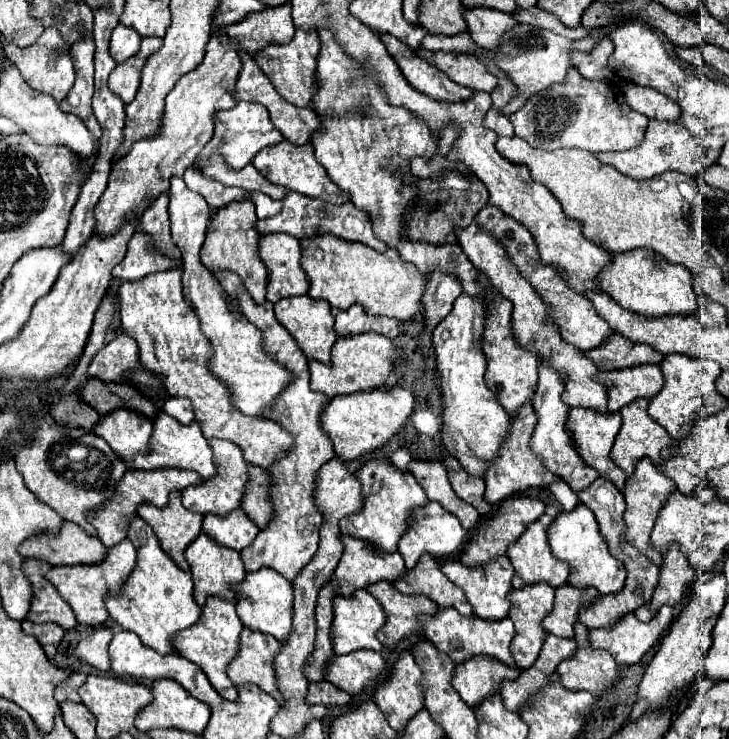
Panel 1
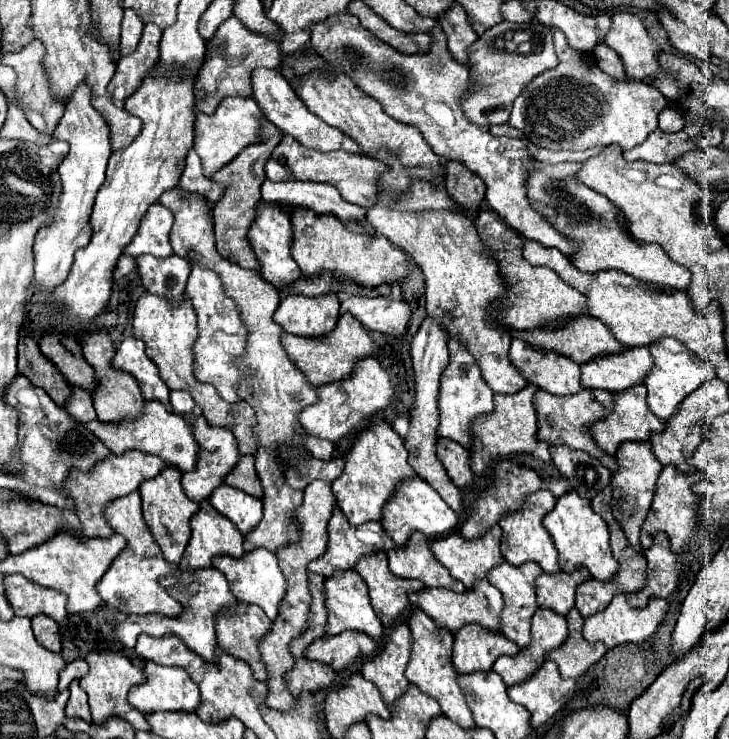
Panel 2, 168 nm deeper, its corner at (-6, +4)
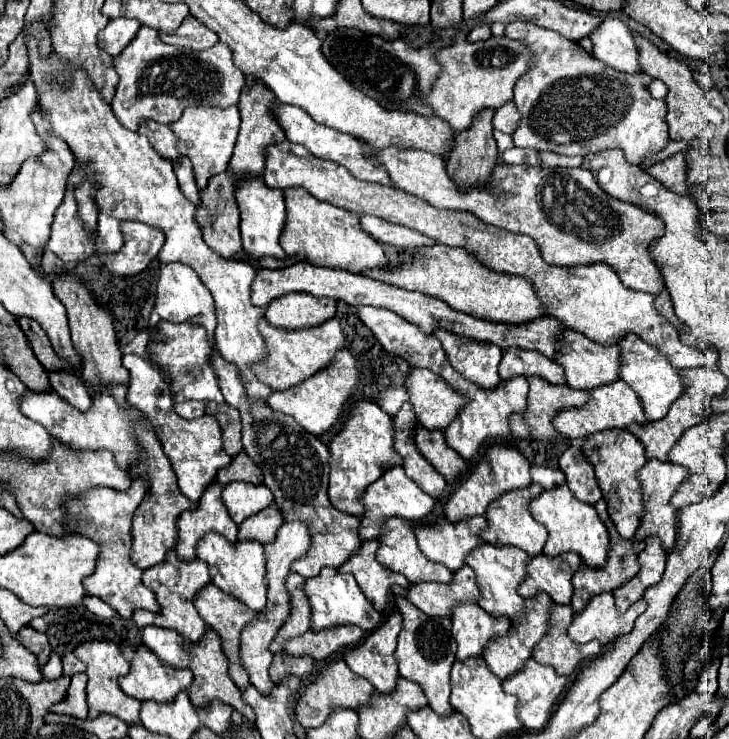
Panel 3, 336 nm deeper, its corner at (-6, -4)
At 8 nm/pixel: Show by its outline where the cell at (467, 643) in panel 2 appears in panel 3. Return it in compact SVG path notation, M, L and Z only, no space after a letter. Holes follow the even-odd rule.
M458 603L452 609L452 635L458 643L456 657L460 661L468 657L478 657L484 645L498 635L506 635L510 629L508 619L492 619L480 605Z

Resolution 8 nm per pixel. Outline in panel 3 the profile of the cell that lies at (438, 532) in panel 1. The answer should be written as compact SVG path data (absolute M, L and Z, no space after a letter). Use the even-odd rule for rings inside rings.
M388 467L376 483L370 483L368 491L364 493L364 515L360 517L358 535L360 539L378 539L382 533L382 517L402 517L412 523L424 521L434 511L434 499L424 493L412 479L406 477L402 467Z

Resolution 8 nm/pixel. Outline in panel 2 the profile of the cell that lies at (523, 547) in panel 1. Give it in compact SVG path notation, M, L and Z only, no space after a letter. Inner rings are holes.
M540 489L538 493L532 493L532 497L528 499L528 507L524 507L522 511L518 513L512 513L508 517L502 517L500 519L500 527L504 531L504 539L502 539L502 555L504 559L514 565L514 567L520 567L524 565L526 561L534 561L538 563L544 573L558 573L560 571L560 565L558 565L558 551L556 547L552 545L552 539L550 539L550 533L542 527L542 519L554 509L554 503L556 503L556 497L546 491L546 489Z

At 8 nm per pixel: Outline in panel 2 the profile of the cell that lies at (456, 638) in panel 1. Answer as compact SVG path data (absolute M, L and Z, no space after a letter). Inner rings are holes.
M480 581L476 583L476 589L466 591L466 593L452 593L448 589L424 589L418 593L410 593L410 603L416 609L422 609L438 627L448 629L452 635L456 635L464 625L476 623L482 629L494 631L494 633L502 633L502 623L500 623L500 615L504 609L504 599L500 595L500 591L496 587L492 587L488 581Z

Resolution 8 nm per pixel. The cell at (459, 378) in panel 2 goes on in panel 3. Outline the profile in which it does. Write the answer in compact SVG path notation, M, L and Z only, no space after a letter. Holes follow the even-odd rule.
M422 367L410 369L406 391L420 425L426 429L444 431L466 403L466 397L450 389L440 375Z

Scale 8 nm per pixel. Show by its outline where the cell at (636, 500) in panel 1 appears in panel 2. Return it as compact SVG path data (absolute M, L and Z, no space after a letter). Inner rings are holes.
M650 441L644 443L624 443L620 445L620 451L616 453L616 461L618 461L618 471L612 473L612 505L614 505L614 517L616 521L622 525L630 545L634 547L634 551L644 553L642 545L640 545L640 531L644 525L644 519L650 511L652 499L654 499L654 491L656 491L656 481L658 475L662 471L660 461L656 459L656 455L650 449Z

